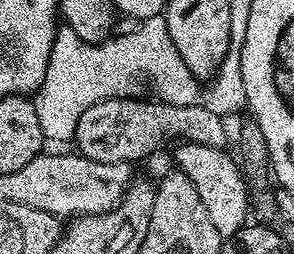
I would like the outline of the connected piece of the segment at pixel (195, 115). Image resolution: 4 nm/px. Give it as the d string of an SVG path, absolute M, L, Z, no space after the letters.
M132 96L107 98L94 104L94 108L88 108L82 114L74 139L74 146L79 154L98 164L136 164L139 158L154 153L159 146L164 146L167 142L183 140L213 146L219 150L229 145L228 130L224 127L225 119L217 111L208 109L207 105L175 106L159 100L135 102L136 100Z

